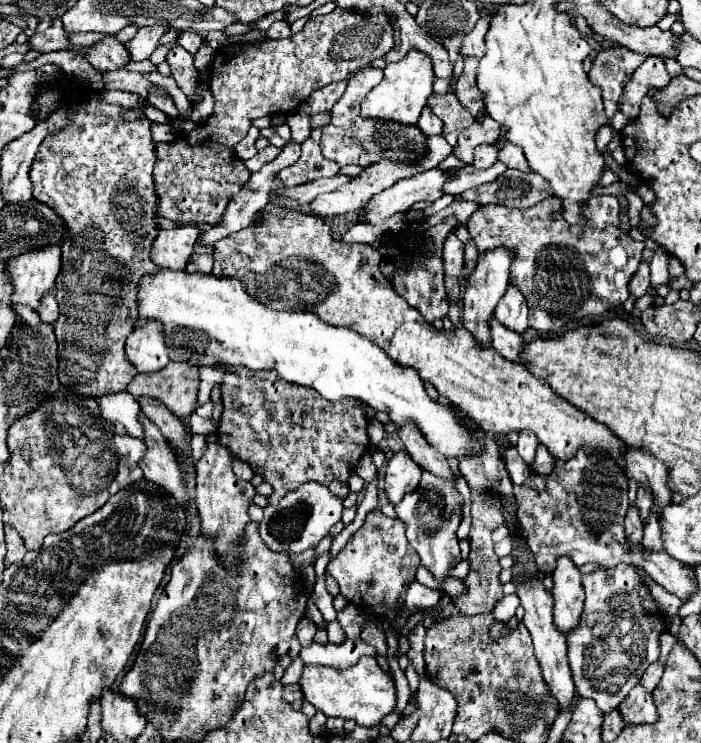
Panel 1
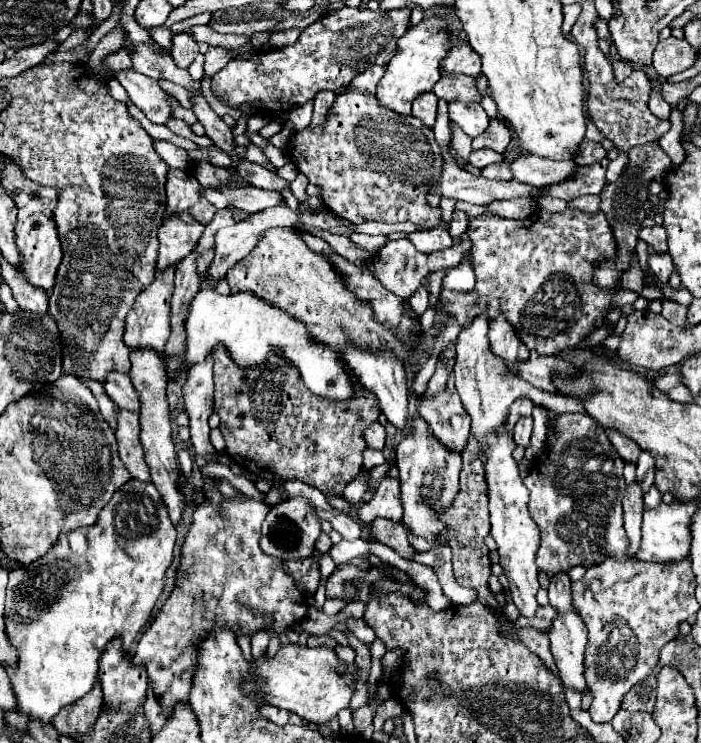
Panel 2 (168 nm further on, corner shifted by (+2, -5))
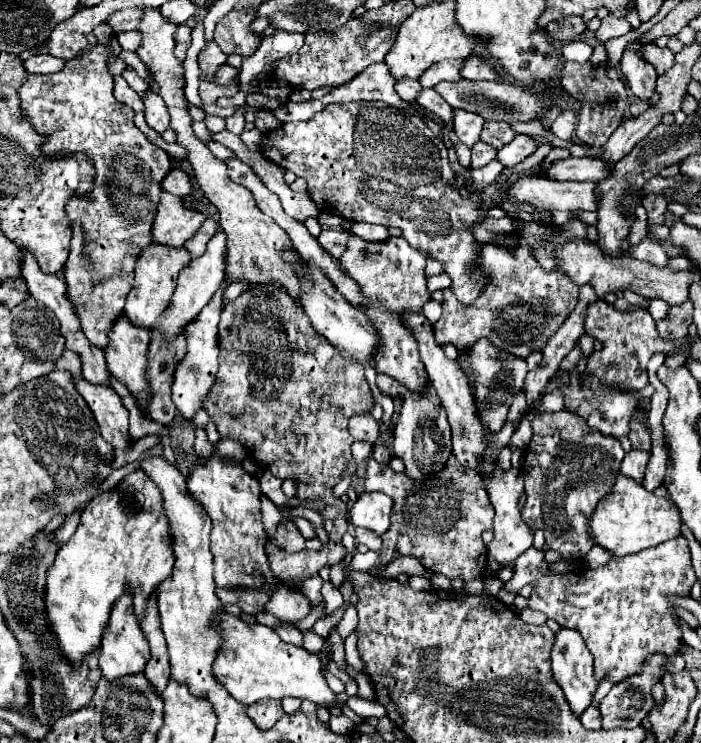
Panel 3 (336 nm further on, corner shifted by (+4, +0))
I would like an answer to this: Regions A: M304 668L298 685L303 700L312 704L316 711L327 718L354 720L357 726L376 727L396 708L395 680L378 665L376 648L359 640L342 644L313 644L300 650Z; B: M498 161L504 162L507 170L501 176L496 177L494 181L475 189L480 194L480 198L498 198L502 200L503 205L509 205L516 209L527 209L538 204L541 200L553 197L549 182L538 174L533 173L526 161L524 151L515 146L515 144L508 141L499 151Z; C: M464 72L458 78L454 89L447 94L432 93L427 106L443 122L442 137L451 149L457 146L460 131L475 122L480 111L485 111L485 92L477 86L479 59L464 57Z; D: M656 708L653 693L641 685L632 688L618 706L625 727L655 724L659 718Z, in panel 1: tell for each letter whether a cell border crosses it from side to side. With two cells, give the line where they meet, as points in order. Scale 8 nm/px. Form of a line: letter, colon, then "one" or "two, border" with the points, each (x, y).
A: two, border (374, 657), (363, 655), (356, 663), (340, 668), (322, 664), (305, 665)
B: two, border (507, 169), (514, 168), (532, 173)
C: two, border (453, 91), (459, 102), (474, 117)
D: one

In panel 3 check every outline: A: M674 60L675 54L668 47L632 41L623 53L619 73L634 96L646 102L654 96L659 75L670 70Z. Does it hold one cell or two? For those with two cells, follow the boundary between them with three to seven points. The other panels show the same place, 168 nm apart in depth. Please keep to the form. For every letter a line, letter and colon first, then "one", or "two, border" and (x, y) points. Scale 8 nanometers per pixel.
A: two, border (640, 45), (636, 49), (636, 54), (659, 74)

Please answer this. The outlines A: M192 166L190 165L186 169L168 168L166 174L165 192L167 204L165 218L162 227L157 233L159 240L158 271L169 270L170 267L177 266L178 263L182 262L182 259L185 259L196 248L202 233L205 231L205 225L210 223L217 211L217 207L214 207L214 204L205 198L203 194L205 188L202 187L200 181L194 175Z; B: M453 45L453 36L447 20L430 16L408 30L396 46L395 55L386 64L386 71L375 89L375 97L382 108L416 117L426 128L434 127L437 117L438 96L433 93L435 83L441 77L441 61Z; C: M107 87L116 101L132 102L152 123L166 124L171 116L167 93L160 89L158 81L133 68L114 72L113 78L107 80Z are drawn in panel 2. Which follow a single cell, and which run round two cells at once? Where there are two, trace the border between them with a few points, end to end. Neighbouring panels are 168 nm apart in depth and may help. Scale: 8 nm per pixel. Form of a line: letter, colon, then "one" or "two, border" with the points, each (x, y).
A: two, border (165, 216), (189, 213), (204, 226)
B: two, border (432, 91), (428, 90), (420, 94), (412, 102), (412, 115)
C: two, border (113, 78), (126, 91), (130, 101)

